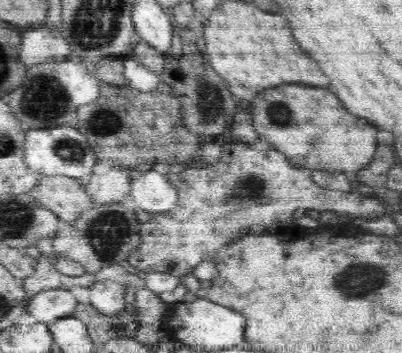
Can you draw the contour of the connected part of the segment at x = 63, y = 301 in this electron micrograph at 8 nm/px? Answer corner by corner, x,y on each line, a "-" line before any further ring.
47,289
26,301
26,312
33,315
39,323
50,324
71,315
77,304
71,290

